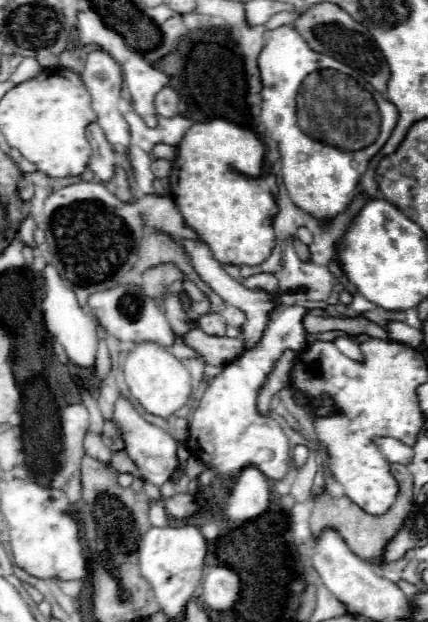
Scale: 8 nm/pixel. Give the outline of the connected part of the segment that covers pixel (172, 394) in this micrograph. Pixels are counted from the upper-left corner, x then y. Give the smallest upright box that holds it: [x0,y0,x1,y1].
[125,343,191,417]

